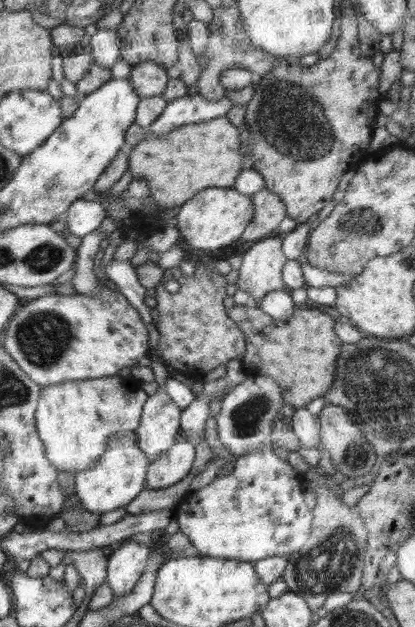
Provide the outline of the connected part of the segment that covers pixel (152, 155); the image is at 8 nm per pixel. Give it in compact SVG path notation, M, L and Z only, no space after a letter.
M226 115L215 117L207 122L185 124L160 137L149 132L142 142L132 148L128 157L129 172L134 178L146 180L150 197L160 206L166 208L181 206L203 189L233 186L237 175L243 170L244 159L239 154L242 145L239 140L240 133L241 128L230 123Z

